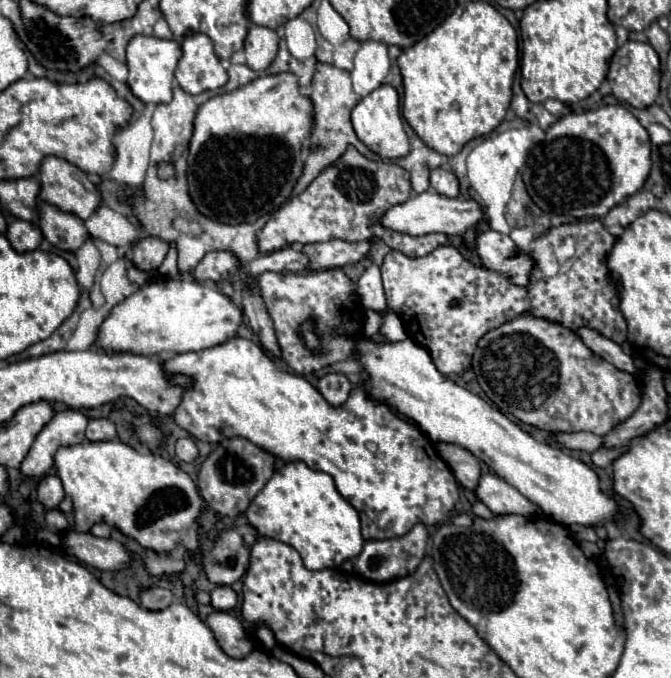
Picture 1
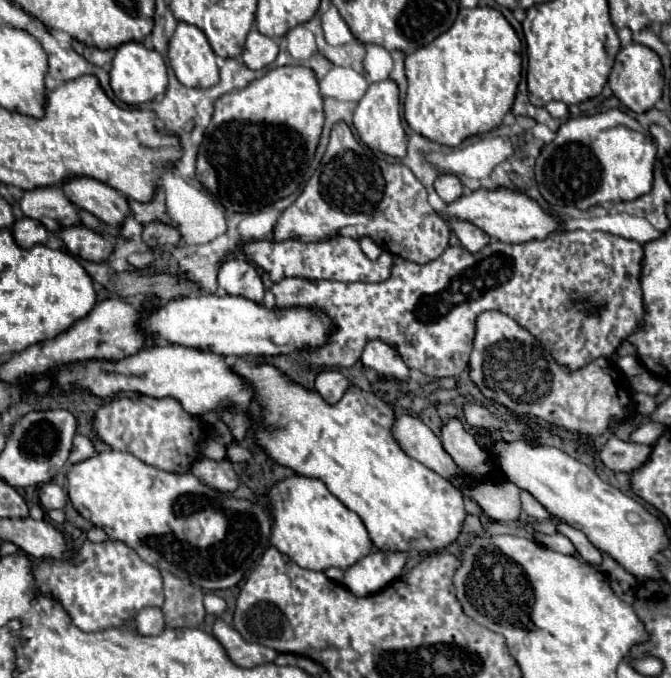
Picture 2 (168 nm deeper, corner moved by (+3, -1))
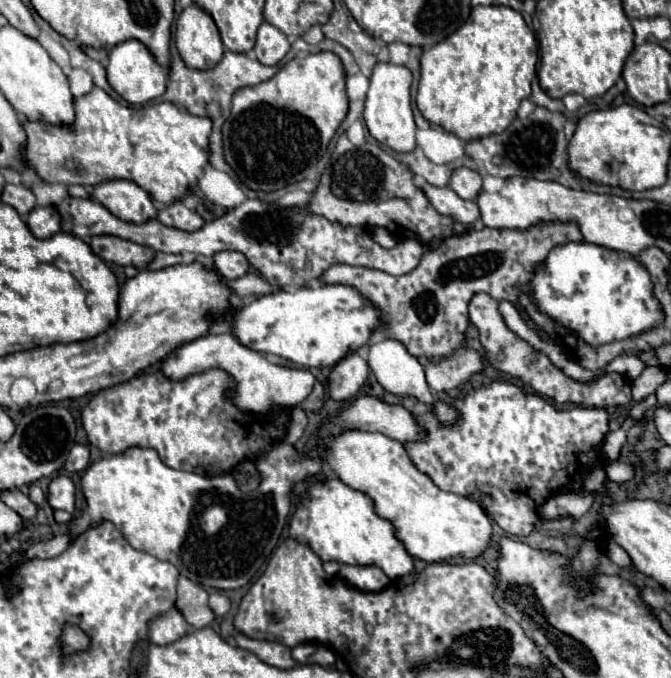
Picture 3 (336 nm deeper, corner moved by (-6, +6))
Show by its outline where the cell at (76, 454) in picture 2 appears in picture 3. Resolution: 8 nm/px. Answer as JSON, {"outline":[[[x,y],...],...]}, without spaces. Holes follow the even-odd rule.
{"outline":[[[75,444],[69,452],[69,458],[67,458],[67,464],[65,468],[69,472],[81,472],[89,466],[89,448],[83,446],[83,444]]]}

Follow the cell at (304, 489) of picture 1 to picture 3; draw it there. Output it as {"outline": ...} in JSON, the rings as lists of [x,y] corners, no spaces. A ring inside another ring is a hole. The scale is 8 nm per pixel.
{"outline":[[[327,478],[313,484],[303,502],[289,520],[289,538],[309,546],[323,562],[337,560],[341,564],[375,564],[391,578],[405,576],[413,570],[413,558],[395,538],[393,524],[373,512],[373,502],[365,494],[347,488],[339,478]]]}

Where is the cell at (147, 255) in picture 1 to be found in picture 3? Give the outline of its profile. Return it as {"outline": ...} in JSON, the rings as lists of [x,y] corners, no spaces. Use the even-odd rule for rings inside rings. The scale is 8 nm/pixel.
{"outline":[[[175,200],[175,204],[159,210],[157,212],[157,220],[161,224],[165,224],[165,226],[187,230],[187,232],[195,232],[195,230],[199,230],[205,224],[203,218],[195,210],[187,208],[181,200]]]}

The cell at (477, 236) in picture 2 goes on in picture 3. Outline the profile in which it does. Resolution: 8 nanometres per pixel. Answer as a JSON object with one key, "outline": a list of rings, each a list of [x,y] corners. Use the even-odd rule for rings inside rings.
{"outline":[[[423,184],[421,186],[427,194],[427,198],[431,200],[431,204],[435,206],[435,210],[443,216],[449,216],[461,224],[477,224],[481,220],[481,214],[479,214],[479,206],[473,202],[473,200],[463,200],[459,198],[451,188],[435,188],[435,186],[429,186],[429,184]]]}

